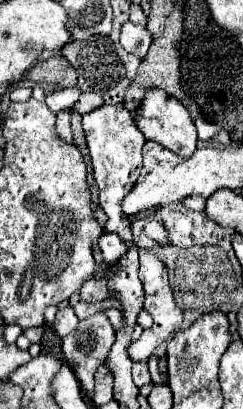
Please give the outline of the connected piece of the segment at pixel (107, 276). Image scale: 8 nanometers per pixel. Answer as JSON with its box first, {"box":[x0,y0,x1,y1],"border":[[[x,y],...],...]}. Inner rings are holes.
{"box":[80,263,120,301],"border":[[[112,263],[106,267],[106,271],[102,275],[92,275],[84,285],[82,285],[82,291],[80,291],[80,297],[84,301],[106,301],[106,299],[114,299],[118,297],[114,291],[108,289],[108,281],[112,279],[114,273],[120,271],[120,265]]]}

